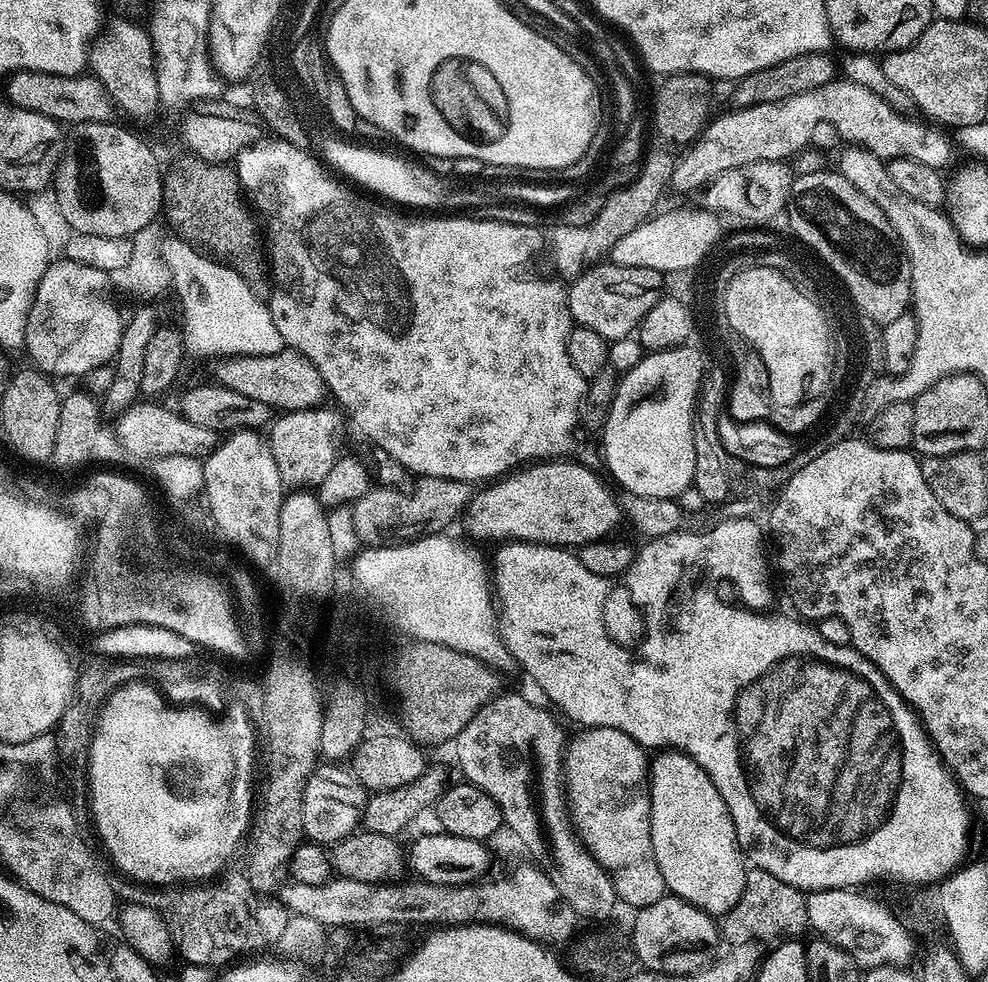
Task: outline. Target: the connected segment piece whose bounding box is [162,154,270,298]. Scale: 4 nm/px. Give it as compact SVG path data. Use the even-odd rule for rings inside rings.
M184 154L181 160L174 161L166 168L162 179L162 216L167 227L173 228L183 243L191 244L205 256L234 269L252 285L257 296L267 297L270 292L270 272L266 267L266 244L262 239L262 228L253 209L246 203L235 171L231 167L203 160L201 156Z

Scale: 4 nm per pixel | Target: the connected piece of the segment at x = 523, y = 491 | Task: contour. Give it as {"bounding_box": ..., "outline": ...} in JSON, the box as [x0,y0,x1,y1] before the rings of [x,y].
{"bounding_box":[462,458,622,546],"outline":[[[557,458],[533,462],[481,487],[484,489],[473,495],[462,517],[462,525],[473,536],[471,539],[541,546],[583,546],[611,537],[616,523],[622,520],[617,499],[590,469],[570,461]]]}

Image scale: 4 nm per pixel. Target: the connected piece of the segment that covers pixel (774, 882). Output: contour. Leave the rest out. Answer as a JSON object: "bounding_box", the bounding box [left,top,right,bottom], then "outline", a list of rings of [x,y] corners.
{"bounding_box":[722,867,808,944],"outline":[[[753,867],[745,875],[742,898],[722,917],[722,936],[732,944],[748,944],[751,940],[783,942],[803,937],[808,928],[808,898],[800,889]]]}

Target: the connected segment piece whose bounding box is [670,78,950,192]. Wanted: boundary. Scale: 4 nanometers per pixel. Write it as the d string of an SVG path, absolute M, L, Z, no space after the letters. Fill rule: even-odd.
M834 78L829 82L829 84L818 86L806 94L798 94L794 98L782 98L782 102L778 102L777 104L759 104L758 106L750 106L749 108L733 107L731 111L732 112L726 113L725 116L718 117L717 120L715 120L715 118L709 119L706 125L704 125L703 131L700 132L700 134L683 149L685 150L684 157L681 155L676 161L676 169L672 175L672 183L670 185L671 191L696 192L699 190L700 192L701 189L712 183L712 180L715 179L716 176L721 175L724 171L734 170L735 167L744 167L747 164L762 162L763 160L787 161L790 158L788 156L792 156L795 154L795 152L800 152L803 150L803 148L807 149L809 147L810 130L814 130L814 126L818 126L818 122L830 122L834 126L834 130L838 130L841 141L849 142L854 146L863 146L864 148L873 152L873 154L877 156L879 160L883 160L885 162L889 160L897 160L898 158L910 158L914 162L922 162L926 166L940 170L943 169L943 164L948 160L950 140L945 133L943 136L942 133L938 132L940 130L937 127L934 127L931 123L924 122L926 124L922 124L920 121L914 120L915 118L909 118L907 115L894 111L891 106L887 105L886 102L883 101L882 97L880 97L878 94L872 93L871 90L866 88L866 86L856 85L854 82L845 78Z

